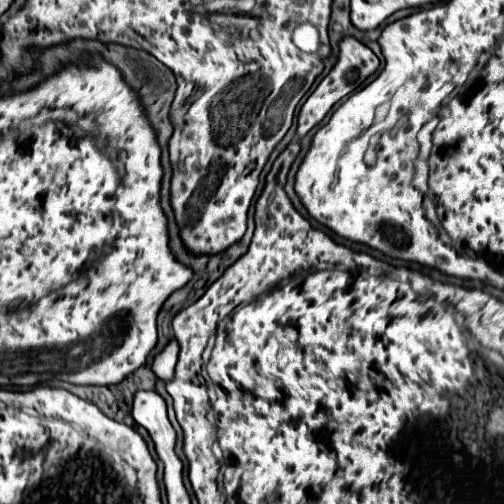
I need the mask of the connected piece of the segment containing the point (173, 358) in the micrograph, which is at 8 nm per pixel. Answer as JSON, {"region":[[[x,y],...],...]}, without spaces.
{"region":[[[172,338],[170,342],[154,356],[152,371],[157,377],[162,379],[172,379],[175,373],[175,367],[178,362],[178,342]]]}

